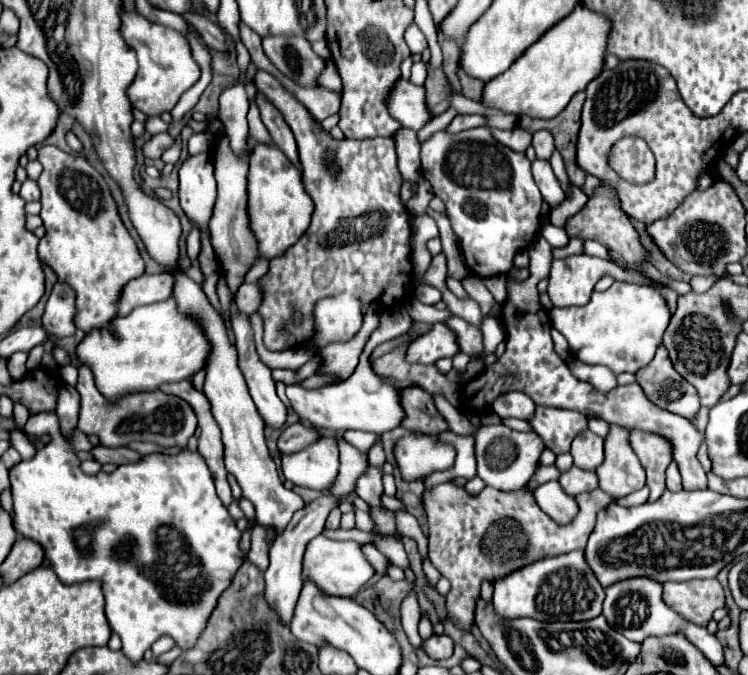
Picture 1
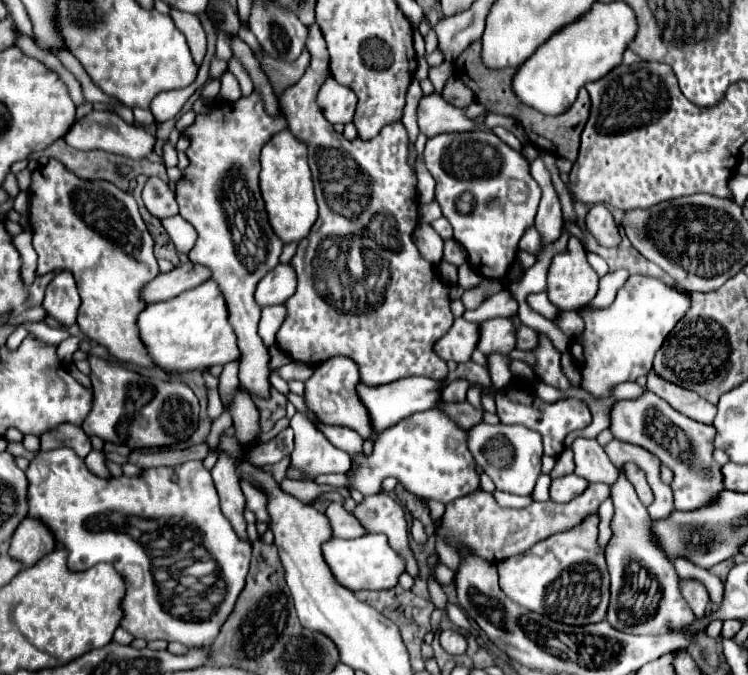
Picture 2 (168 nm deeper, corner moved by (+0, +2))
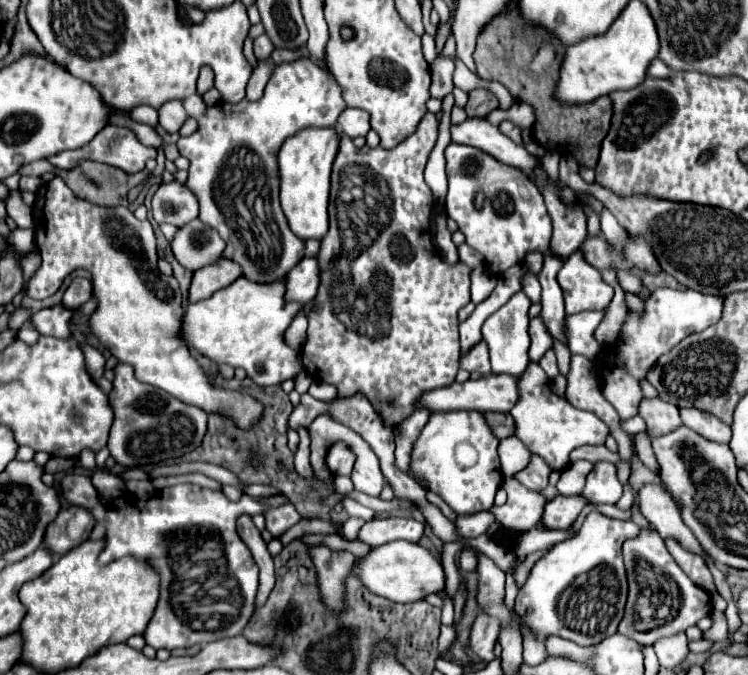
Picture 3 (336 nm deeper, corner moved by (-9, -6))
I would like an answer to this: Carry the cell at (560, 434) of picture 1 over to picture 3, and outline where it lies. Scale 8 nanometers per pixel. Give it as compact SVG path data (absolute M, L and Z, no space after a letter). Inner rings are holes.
M530 363L520 379L520 401L512 407L510 415L516 421L516 437L538 457L542 457L550 469L562 471L570 465L570 451L582 445L604 445L608 427L594 413L582 411L570 401L550 391L550 379L538 363Z

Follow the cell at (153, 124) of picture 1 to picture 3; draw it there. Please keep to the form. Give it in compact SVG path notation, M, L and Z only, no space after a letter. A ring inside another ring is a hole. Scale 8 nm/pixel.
M140 105L140 107L134 107L128 115L130 115L134 121L146 123L146 125L150 125L150 127L156 127L156 125L158 125L158 111L156 111L154 107Z

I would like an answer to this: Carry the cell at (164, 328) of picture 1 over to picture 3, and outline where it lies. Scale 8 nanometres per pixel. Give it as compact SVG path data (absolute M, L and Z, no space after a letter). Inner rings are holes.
M240 277L222 291L216 291L210 299L188 305L182 323L182 339L214 363L230 363L232 367L246 369L248 377L262 387L294 379L302 369L302 361L300 355L286 345L284 333L302 311L302 305L286 301L284 293L284 281L252 283Z

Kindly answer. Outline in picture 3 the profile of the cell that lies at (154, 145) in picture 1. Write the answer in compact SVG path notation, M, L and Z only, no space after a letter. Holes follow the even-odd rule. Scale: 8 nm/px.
M106 125L88 145L84 145L82 149L74 149L74 151L62 151L58 155L48 157L48 161L56 167L56 169L72 169L74 165L78 165L80 161L98 161L98 163L106 163L112 167L122 169L124 173L138 173L144 169L148 159L156 159L156 149L152 147L144 147L138 137L126 129L126 127L116 127L116 125Z

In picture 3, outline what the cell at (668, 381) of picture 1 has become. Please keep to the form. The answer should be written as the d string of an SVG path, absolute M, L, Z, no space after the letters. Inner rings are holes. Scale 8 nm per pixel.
M680 409L682 421L686 427L694 429L698 435L704 435L708 441L718 441L718 443L730 443L732 429L716 419L710 413L704 413L700 409Z

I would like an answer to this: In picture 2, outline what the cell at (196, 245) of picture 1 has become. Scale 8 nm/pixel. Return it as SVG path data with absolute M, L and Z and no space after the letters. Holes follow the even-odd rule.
M181 215L163 219L163 227L167 229L171 241L175 243L177 253L189 253L189 249L193 249L195 241L197 241L197 233L195 233L193 225L189 225Z

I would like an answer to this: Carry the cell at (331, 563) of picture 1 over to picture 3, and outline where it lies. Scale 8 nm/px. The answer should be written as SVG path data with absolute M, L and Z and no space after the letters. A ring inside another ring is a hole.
M392 541L372 549L370 555L358 561L356 573L372 593L378 593L396 603L414 603L444 589L442 563L428 549L408 541Z

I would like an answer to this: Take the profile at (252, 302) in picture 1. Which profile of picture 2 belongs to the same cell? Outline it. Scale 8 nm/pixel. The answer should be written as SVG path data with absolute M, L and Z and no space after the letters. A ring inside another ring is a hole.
M277 265L273 271L269 271L255 289L255 301L259 307L265 305L279 305L285 303L295 293L297 279L291 265Z

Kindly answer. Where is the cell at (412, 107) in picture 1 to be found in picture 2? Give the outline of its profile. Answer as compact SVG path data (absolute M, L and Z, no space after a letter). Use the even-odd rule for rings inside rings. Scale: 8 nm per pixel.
M437 93L421 97L417 107L417 123L419 123L419 131L425 137L451 133L451 131L471 131L477 125L475 121L467 119L461 109L449 105Z

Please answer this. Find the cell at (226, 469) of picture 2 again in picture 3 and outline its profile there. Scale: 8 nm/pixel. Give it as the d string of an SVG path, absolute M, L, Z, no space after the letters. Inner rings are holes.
M242 515L238 519L236 533L246 543L246 547L250 549L250 553L260 569L260 587L258 587L258 595L256 595L256 609L258 609L258 605L264 605L266 597L274 589L274 563L266 549L264 539L260 537L260 531L254 527L254 523L248 515Z

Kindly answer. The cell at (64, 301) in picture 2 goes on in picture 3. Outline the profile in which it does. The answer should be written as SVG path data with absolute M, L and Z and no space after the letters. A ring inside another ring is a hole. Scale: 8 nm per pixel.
M76 277L70 287L64 293L64 301L62 305L66 309L78 309L80 305L84 305L88 299L92 297L92 283L84 277Z

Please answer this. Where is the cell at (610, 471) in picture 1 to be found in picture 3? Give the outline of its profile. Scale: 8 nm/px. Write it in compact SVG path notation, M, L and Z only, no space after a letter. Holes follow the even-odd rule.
M642 529L642 533L636 539L624 543L622 553L628 573L630 593L628 593L624 619L618 627L620 635L626 635L638 641L640 645L654 645L660 637L670 637L674 633L686 631L688 627L696 625L702 617L710 615L712 611L710 595L704 589L698 589L686 577L686 573L682 573L678 563L666 551L662 537L654 529Z

